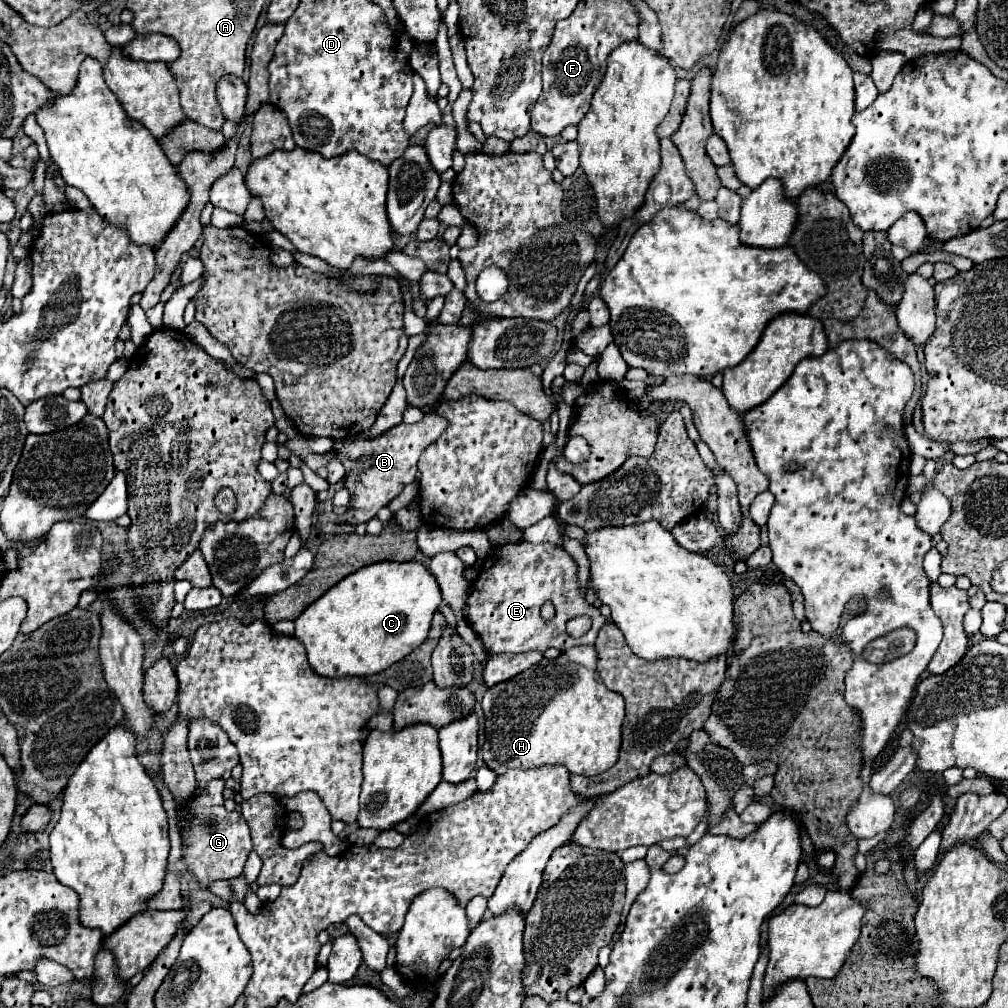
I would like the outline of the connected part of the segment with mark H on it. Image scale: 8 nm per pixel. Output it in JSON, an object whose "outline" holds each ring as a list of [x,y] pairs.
{"outline":[[[574,647],[556,659],[542,659],[518,677],[490,687],[484,693],[482,711],[486,717],[482,759],[498,775],[512,767],[528,769],[556,763],[574,775],[594,777],[618,759],[624,699],[606,689],[598,677],[594,647]]]}

